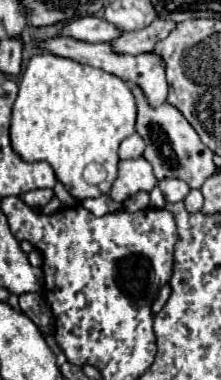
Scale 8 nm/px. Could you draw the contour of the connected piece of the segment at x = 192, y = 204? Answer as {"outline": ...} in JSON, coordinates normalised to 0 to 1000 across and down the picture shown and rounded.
{"outline":[[[864,500],[855,516],[837,521],[837,547],[846,547],[846,558],[882,563],[882,558],[910,553],[910,542],[919,542],[919,516],[910,516],[910,505],[900,505],[900,500]]]}

